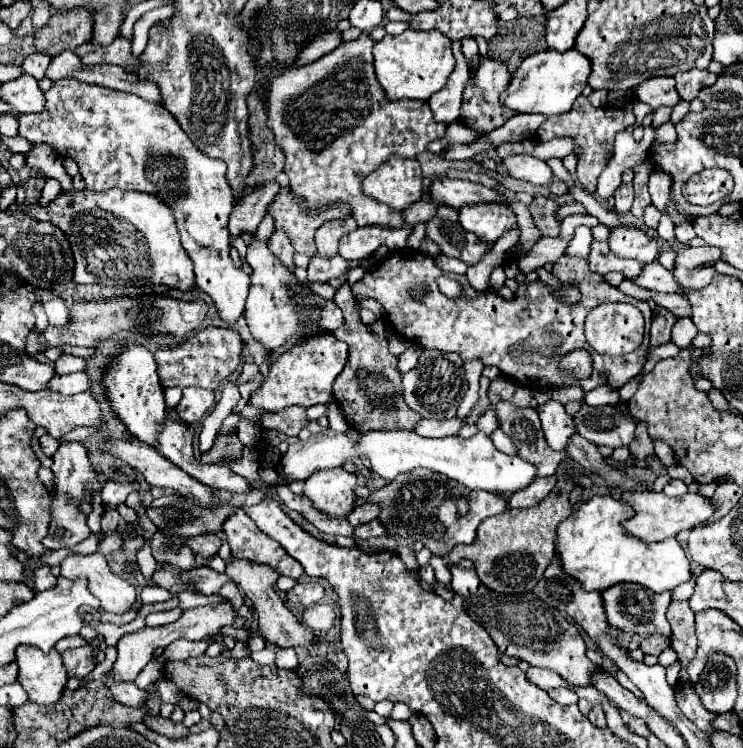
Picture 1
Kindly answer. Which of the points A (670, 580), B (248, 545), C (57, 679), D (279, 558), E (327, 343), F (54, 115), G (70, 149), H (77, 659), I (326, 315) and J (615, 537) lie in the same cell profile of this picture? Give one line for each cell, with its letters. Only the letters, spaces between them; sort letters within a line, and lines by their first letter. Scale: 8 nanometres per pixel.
A J
B D
C
E
F G
H
I

